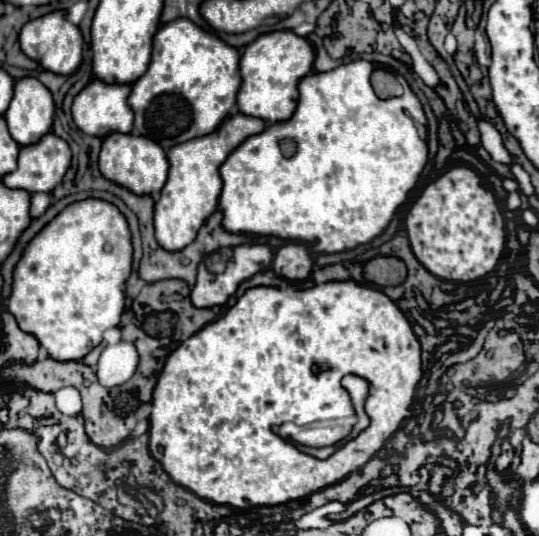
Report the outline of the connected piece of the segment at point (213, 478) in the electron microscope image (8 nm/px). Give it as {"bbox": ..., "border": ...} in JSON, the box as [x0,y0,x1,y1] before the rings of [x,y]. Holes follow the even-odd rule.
{"bbox":[149,280,421,508],"border":[[[341,280],[341,282],[325,282],[317,284],[313,288],[301,288],[296,285],[286,287],[255,286],[249,288],[233,308],[219,320],[211,322],[209,326],[201,328],[197,334],[187,338],[169,356],[169,362],[165,364],[157,386],[153,390],[153,412],[151,412],[151,430],[149,430],[149,450],[155,460],[161,462],[163,470],[173,478],[173,482],[185,486],[193,494],[197,494],[203,500],[209,500],[213,504],[229,504],[235,508],[247,508],[247,506],[273,506],[287,500],[297,500],[301,496],[307,496],[311,492],[317,492],[325,486],[331,486],[345,478],[349,472],[363,466],[375,452],[383,448],[383,444],[393,436],[393,432],[401,426],[403,418],[409,414],[409,406],[415,394],[415,386],[421,378],[421,346],[417,342],[417,336],[413,326],[404,312],[397,308],[397,304],[385,296],[381,290],[359,286],[353,280]],[[313,364],[319,364],[321,372],[313,374]],[[341,374],[357,374],[369,382],[369,396],[365,400],[365,412],[371,420],[371,424],[359,432],[355,440],[349,440],[339,450],[335,450],[327,460],[317,460],[313,456],[307,456],[299,452],[291,442],[283,440],[279,434],[273,432],[273,426],[279,426],[283,422],[295,422],[295,424],[309,424],[315,420],[329,420],[329,418],[349,418],[353,416],[353,406],[349,400],[349,394],[341,386]]]}

